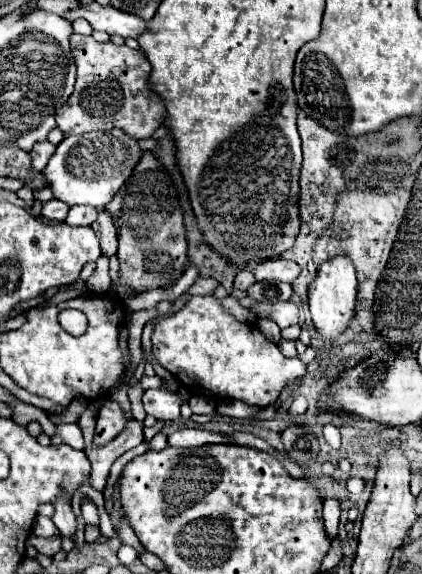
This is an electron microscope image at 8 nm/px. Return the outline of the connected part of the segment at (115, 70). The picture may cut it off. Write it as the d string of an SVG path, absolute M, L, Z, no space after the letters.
M71 36L71 54L77 66L77 82L75 90L69 96L69 100L55 112L57 126L63 130L63 134L85 134L93 130L111 130L121 128L133 138L151 138L153 132L165 122L165 100L155 94L149 86L151 76L151 64L141 50L131 50L129 46L115 46L113 42L101 44L93 36Z

